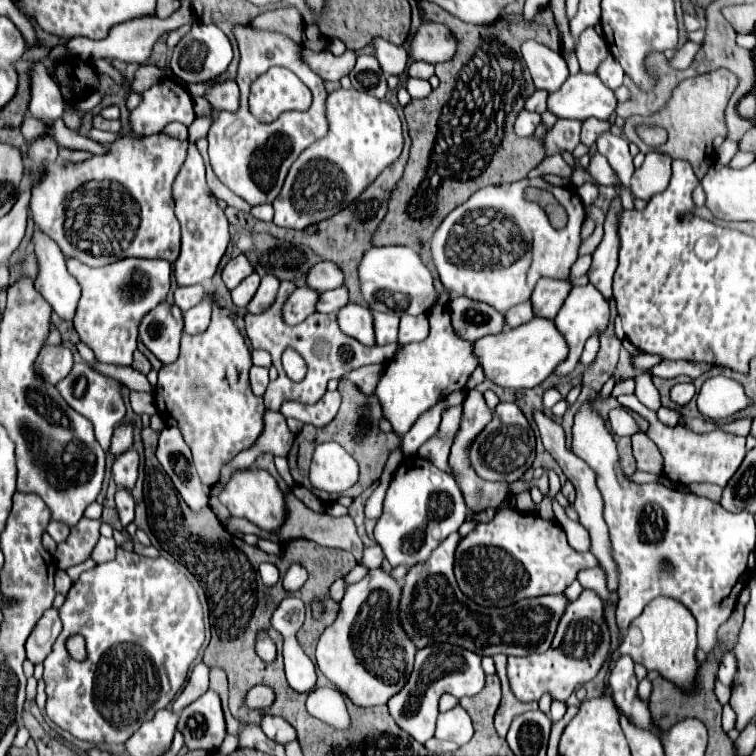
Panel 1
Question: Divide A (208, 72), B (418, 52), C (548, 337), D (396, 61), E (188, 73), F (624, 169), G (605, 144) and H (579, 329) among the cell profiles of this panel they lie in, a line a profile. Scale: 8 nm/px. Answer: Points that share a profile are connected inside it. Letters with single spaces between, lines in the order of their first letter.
A E
B
C
D
F G
H

